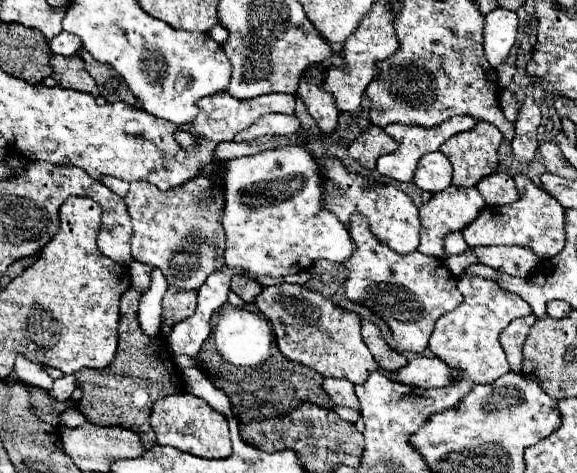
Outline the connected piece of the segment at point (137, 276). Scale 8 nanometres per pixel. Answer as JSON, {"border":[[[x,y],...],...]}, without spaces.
{"border":[[[133,260],[129,264],[129,274],[131,274],[131,286],[139,292],[145,292],[149,288],[149,276],[151,276],[151,266],[149,264],[139,264]]]}

